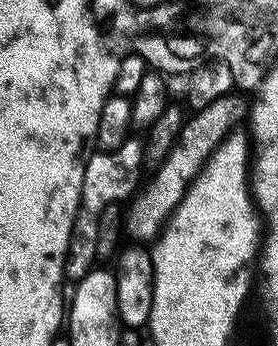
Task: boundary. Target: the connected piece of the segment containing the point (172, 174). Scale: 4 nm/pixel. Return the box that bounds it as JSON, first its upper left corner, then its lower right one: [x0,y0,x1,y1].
[124,95,248,243]

